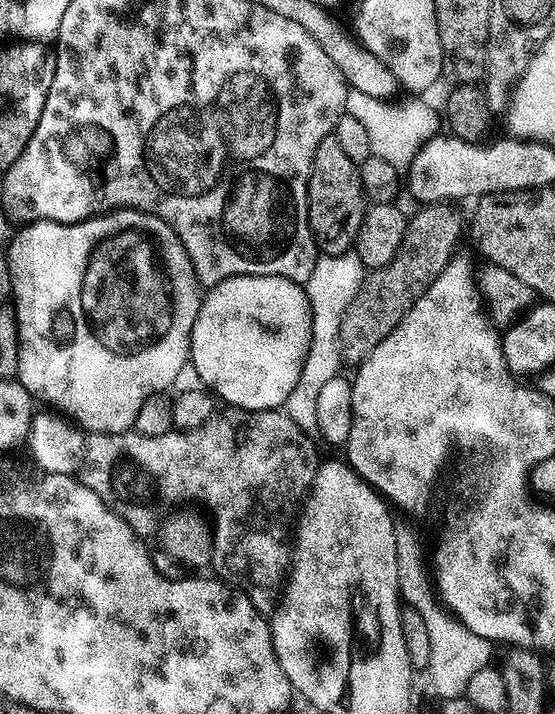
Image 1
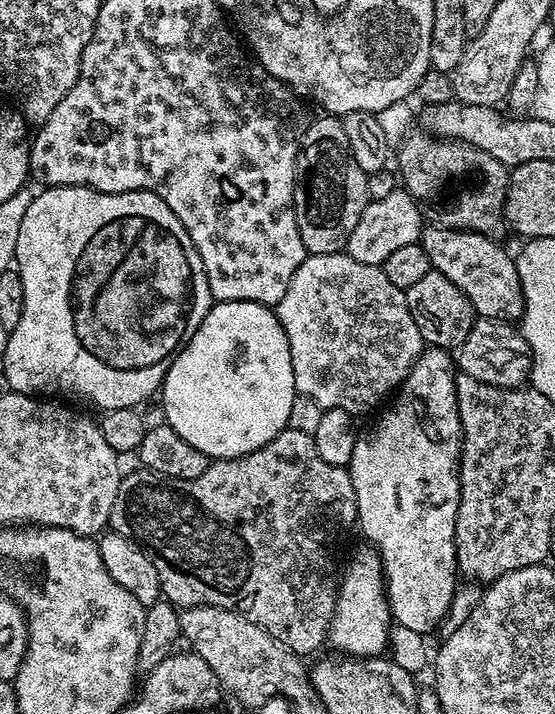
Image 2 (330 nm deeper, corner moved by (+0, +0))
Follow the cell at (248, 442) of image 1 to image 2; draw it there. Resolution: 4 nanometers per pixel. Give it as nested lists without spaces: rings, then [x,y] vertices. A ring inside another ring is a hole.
[[[286,427],[280,431],[266,446],[254,450],[245,456],[229,460],[212,460],[208,469],[193,480],[175,480],[169,476],[159,476],[157,472],[149,472],[147,468],[137,467],[137,472],[121,475],[118,486],[118,498],[114,498],[114,510],[110,510],[108,523],[111,531],[122,534],[122,538],[130,538],[154,562],[158,570],[161,593],[171,603],[181,609],[193,608],[199,604],[209,604],[215,608],[225,608],[245,616],[250,622],[265,628],[275,640],[301,658],[308,658],[311,652],[325,647],[328,639],[328,627],[336,609],[338,591],[338,568],[336,572],[336,556],[332,547],[336,544],[340,532],[357,523],[356,491],[352,481],[352,473],[347,467],[330,466],[330,462],[322,462],[318,455],[318,446],[314,446],[314,438],[310,433]]]

